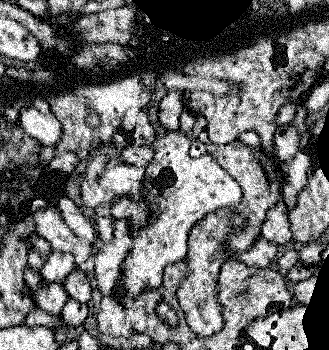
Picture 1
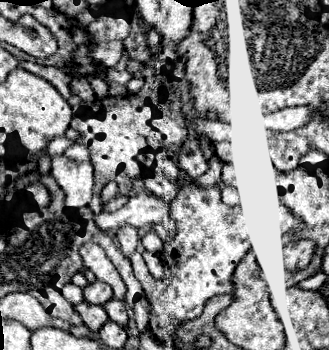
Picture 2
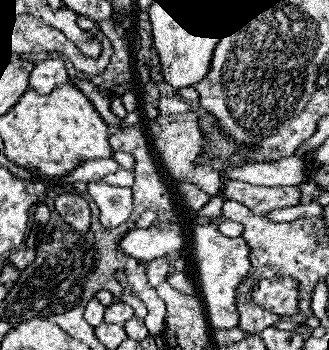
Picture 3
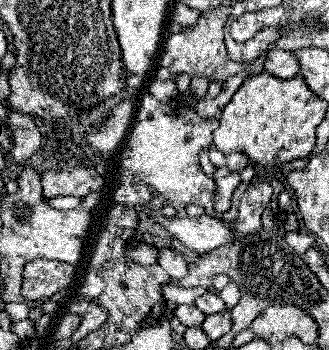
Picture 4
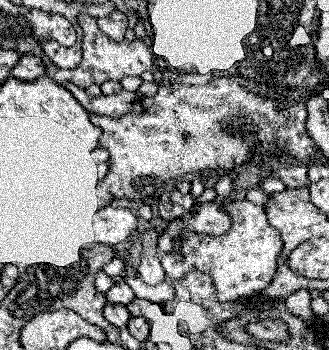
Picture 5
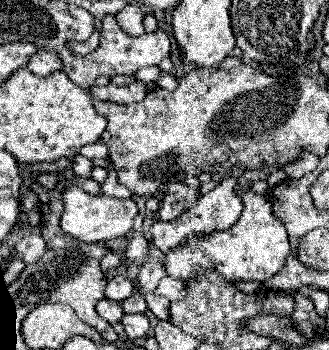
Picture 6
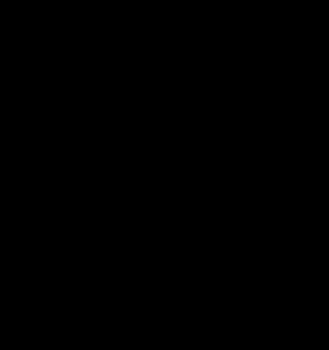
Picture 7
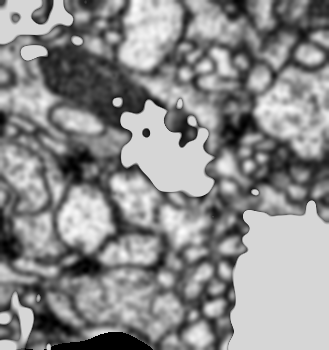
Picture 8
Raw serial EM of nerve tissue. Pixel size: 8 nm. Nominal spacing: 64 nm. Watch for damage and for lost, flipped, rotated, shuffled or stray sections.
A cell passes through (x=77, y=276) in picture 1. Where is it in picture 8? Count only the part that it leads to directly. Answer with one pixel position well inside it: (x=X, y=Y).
(x=216, y=287)

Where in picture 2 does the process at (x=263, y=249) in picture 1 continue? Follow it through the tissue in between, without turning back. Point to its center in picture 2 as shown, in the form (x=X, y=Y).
(x=316, y=281)

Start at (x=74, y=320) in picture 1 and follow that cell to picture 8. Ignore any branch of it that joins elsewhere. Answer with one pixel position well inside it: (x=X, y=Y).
(x=213, y=309)

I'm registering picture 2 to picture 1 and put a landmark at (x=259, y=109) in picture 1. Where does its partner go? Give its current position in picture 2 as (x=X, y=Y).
(x=313, y=134)

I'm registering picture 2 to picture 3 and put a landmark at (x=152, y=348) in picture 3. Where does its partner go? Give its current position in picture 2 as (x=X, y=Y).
(x=132, y=331)

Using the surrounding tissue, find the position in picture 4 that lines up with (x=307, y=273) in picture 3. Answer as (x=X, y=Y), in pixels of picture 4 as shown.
(x=24, y=258)

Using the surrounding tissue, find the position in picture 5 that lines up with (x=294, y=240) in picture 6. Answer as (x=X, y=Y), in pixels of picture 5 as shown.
(x=293, y=248)

